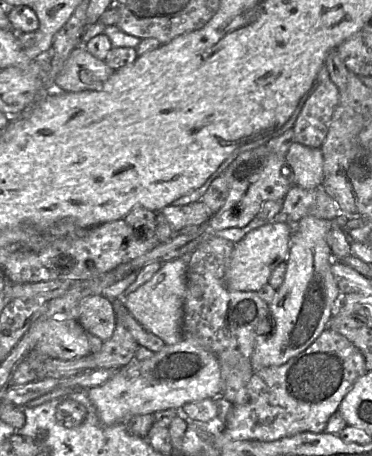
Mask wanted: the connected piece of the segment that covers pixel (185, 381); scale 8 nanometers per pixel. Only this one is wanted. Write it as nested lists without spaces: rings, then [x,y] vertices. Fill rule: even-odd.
[[[183,338],[175,345],[165,345],[152,357],[133,359],[119,368],[109,380],[87,390],[102,424],[124,423],[138,415],[154,414],[164,409],[181,408],[189,402],[216,398],[221,394],[222,379],[217,357],[209,350]]]

